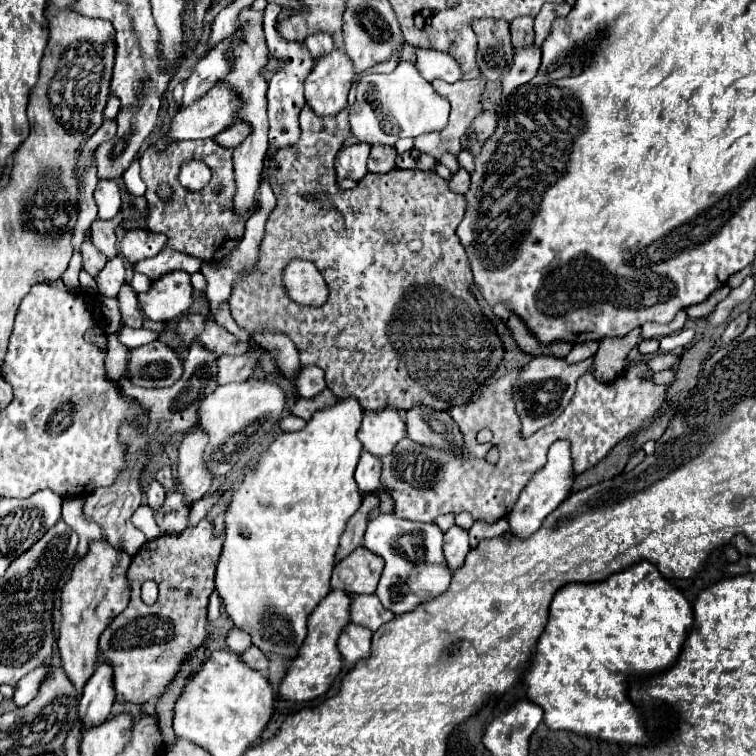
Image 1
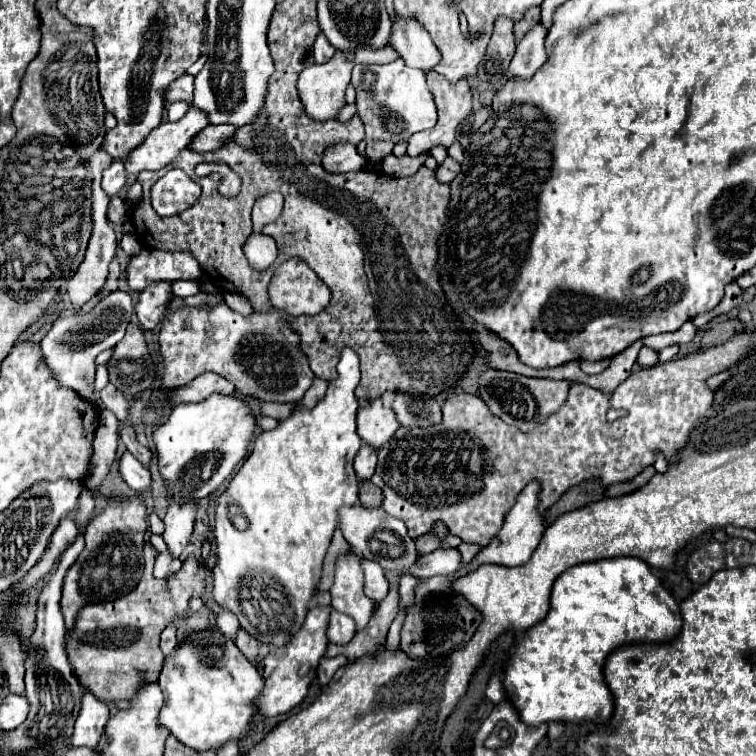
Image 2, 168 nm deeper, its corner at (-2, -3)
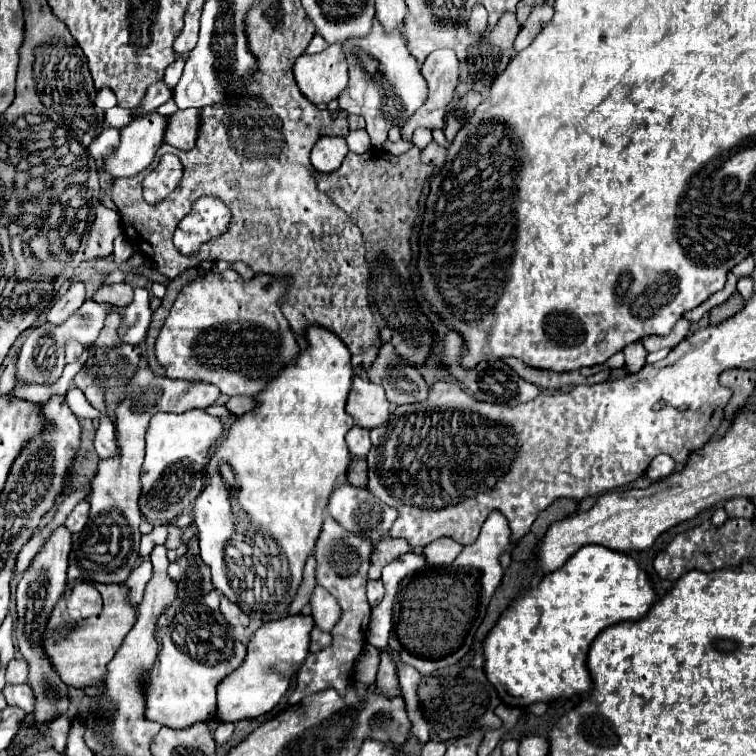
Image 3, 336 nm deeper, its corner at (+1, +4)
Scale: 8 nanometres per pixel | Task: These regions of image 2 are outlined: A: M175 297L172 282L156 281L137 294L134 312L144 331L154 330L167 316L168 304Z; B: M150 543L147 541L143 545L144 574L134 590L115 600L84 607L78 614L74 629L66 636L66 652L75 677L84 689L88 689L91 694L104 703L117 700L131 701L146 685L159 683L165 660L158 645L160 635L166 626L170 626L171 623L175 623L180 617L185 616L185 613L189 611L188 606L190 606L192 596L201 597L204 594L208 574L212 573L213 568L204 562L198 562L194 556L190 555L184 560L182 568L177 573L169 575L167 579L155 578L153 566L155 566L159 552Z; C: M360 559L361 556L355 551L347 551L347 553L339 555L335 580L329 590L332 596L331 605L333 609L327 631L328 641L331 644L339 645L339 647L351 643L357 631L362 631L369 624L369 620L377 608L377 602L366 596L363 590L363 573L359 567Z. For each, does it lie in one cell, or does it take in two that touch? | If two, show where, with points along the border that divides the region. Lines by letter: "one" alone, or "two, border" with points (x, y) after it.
A: one
B: one
C: two, border (332, 609), (346, 613), (353, 620), (357, 630)

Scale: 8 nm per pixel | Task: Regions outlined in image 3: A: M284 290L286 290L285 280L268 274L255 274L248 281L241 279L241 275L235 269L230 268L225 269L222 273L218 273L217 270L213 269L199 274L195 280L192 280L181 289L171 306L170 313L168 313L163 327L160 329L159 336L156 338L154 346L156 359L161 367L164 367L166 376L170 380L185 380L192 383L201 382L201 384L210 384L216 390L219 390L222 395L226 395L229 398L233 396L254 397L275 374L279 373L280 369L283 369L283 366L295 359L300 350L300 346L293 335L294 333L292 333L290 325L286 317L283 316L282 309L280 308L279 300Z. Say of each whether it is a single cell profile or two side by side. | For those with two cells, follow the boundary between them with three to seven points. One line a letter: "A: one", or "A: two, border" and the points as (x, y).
A: one

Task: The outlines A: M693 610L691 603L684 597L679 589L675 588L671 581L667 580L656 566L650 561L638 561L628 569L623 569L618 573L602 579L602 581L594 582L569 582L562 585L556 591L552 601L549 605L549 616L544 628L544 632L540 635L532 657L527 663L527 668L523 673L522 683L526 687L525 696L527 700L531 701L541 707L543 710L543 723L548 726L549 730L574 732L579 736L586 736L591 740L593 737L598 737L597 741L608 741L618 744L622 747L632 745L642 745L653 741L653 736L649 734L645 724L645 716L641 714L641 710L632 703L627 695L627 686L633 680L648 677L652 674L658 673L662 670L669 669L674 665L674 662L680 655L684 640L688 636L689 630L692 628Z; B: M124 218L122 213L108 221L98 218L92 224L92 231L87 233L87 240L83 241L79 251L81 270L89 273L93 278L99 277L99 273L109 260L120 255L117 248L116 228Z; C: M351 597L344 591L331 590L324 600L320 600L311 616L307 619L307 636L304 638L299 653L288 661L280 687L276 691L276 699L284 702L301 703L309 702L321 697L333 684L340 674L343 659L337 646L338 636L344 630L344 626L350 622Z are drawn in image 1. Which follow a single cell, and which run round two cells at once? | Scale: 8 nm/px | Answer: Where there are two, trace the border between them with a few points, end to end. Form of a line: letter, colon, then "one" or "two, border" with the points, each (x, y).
A: one
B: two, border (92, 231), (92, 243), (109, 259)
C: one

